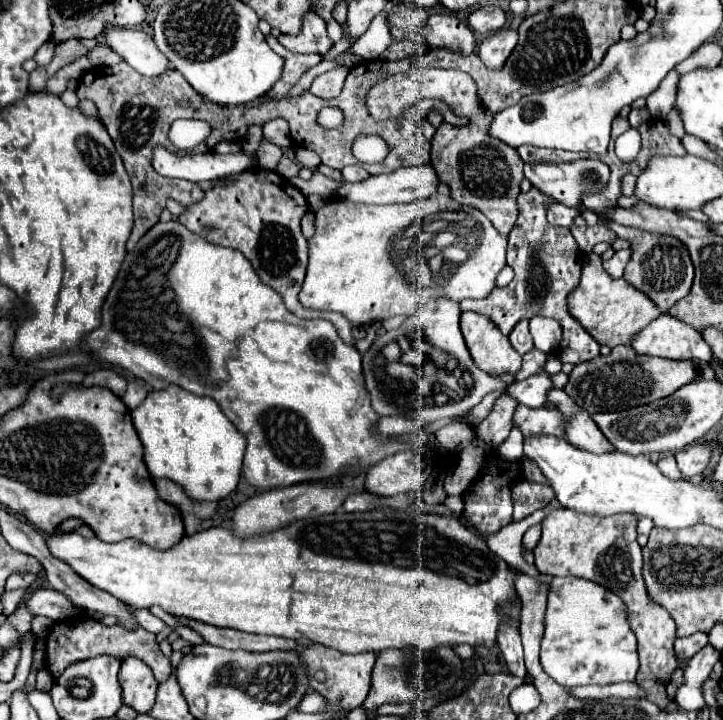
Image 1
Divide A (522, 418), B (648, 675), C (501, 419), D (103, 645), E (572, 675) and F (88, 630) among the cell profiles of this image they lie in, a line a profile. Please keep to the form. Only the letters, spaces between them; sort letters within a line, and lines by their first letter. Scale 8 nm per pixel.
A
B
C
D F
E

